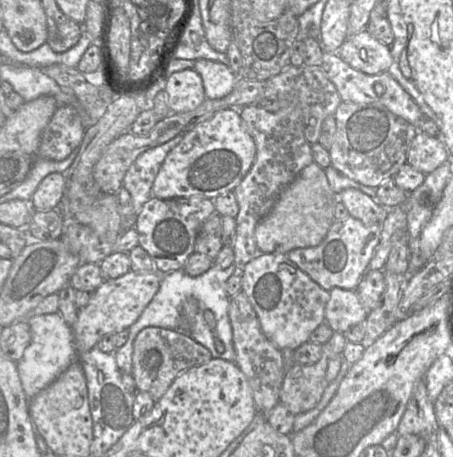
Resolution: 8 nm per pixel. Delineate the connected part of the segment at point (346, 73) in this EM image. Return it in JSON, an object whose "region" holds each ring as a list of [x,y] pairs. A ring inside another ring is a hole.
{"region":[[[324,50],[322,56],[321,69],[326,77],[335,85],[342,101],[357,104],[380,103],[398,117],[403,118],[417,128],[424,117],[420,107],[409,95],[409,93],[399,84],[399,82],[388,72],[375,75],[363,73],[352,68],[345,63],[337,53]]]}

